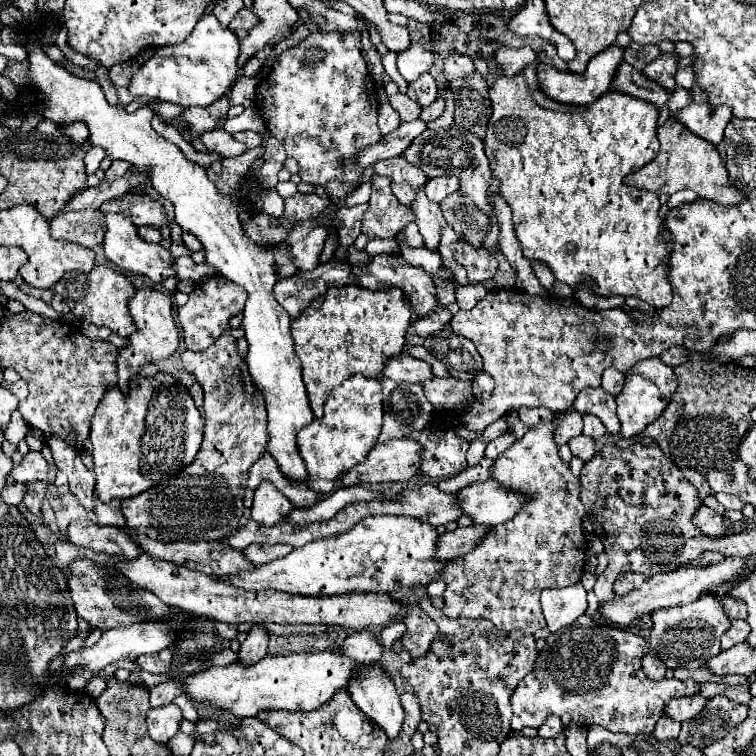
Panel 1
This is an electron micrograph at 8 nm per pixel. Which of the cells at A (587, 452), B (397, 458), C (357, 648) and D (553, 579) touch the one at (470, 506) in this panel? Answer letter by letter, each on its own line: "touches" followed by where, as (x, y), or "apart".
A: apart
B: apart
C: apart
D: touches (507, 491)

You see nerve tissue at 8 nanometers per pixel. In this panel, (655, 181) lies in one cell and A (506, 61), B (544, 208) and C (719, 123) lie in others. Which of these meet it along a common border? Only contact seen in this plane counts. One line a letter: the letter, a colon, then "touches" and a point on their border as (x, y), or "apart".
A: apart
B: touches (643, 166)
C: touches (693, 132)

